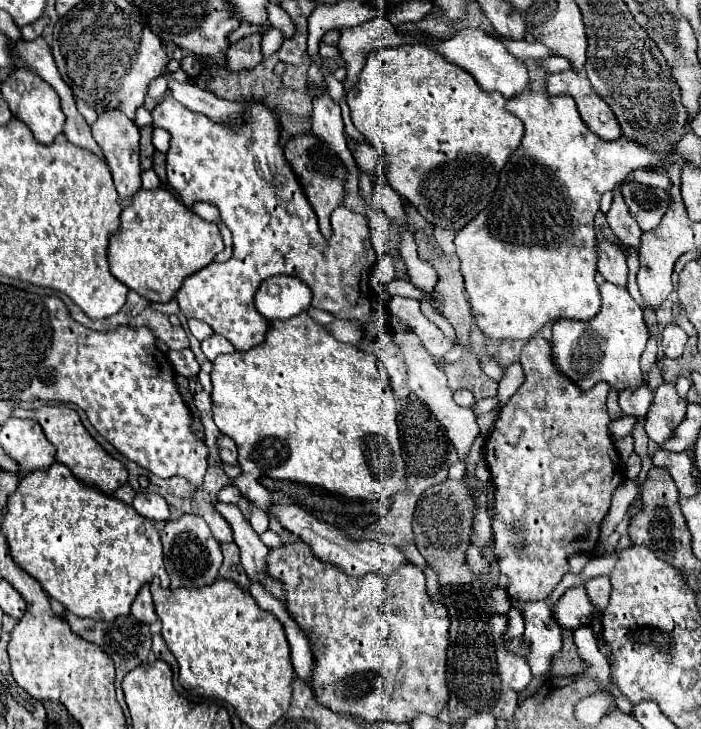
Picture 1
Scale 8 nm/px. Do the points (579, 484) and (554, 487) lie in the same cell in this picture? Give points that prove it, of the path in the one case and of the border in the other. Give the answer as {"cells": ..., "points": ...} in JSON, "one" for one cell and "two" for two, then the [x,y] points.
{"cells":"one","points":[[568,493]]}

